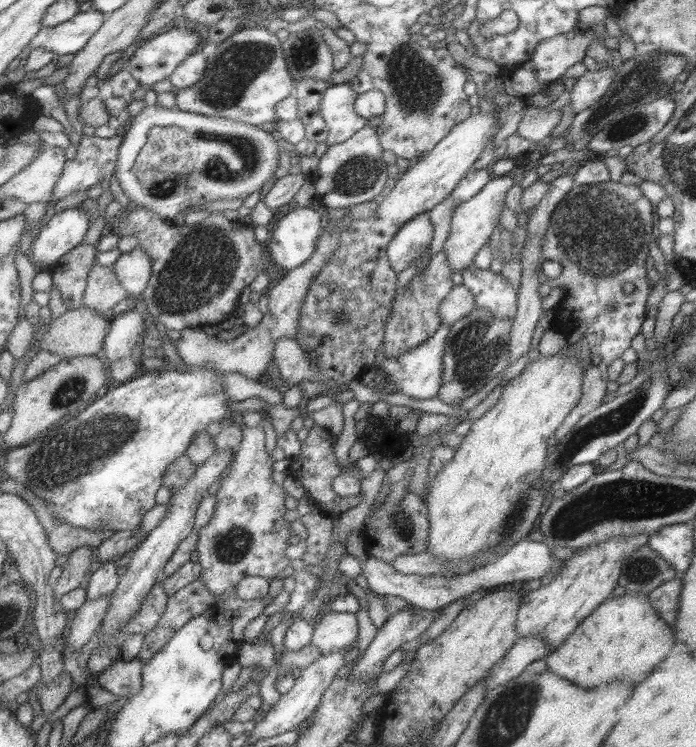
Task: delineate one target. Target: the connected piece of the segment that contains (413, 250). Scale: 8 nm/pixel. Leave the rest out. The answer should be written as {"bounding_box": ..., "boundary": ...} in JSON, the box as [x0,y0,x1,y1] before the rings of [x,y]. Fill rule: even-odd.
{"bounding_box":[386,212,433,272],"boundary":[[[425,212],[399,226],[386,248],[388,264],[393,272],[405,270],[415,258],[423,254],[432,241],[433,229]]]}

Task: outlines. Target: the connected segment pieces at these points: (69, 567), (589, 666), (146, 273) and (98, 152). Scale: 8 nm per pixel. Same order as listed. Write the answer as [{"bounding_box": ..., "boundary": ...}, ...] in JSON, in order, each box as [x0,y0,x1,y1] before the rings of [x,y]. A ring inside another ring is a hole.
[{"bounding_box":[52,546,95,611],"boundary":[[[81,546],[81,548],[73,550],[68,555],[67,561],[61,566],[63,567],[61,576],[57,578],[57,582],[52,588],[53,611],[63,611],[60,603],[61,596],[79,587],[85,573],[89,570],[89,568],[95,565],[93,557],[94,548],[87,546]]]},{"bounding_box":[544,591,673,688],"boundary":[[[625,591],[622,596],[612,595],[599,604],[587,618],[577,624],[575,630],[563,640],[563,644],[559,644],[558,648],[545,656],[544,660],[549,671],[565,680],[571,680],[571,684],[581,688],[595,688],[615,680],[625,680],[631,682],[631,686],[635,686],[641,680],[645,680],[645,676],[655,668],[655,664],[663,660],[663,656],[667,656],[671,646],[673,646],[671,630],[651,608],[647,594]]]},{"bounding_box":[112,245,151,297],"boundary":[[[138,245],[131,251],[121,253],[112,266],[121,286],[128,294],[137,297],[151,277],[149,257]]]},{"bounding_box":[50,136,121,201],"boundary":[[[85,136],[77,139],[75,157],[65,161],[61,176],[55,184],[50,195],[51,201],[59,201],[74,193],[86,192],[91,186],[99,184],[101,180],[109,181],[116,167],[118,148],[121,144],[121,137],[111,136],[110,138],[99,138],[99,136]]]}]

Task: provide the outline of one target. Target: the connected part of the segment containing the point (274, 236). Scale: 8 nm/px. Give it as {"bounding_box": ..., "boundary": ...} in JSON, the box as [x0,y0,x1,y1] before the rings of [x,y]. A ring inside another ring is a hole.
{"bounding_box":[266,206,320,272],"boundary":[[[305,206],[282,216],[266,242],[273,262],[284,272],[301,266],[313,254],[320,223],[317,211]]]}

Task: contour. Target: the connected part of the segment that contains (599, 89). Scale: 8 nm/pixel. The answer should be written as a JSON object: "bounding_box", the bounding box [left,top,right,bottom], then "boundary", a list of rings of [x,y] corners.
{"bounding_box":[569,66,615,113],"boundary":[[[609,66],[597,72],[585,71],[583,76],[576,80],[570,92],[569,103],[573,112],[579,113],[600,100],[611,85],[614,74],[615,72]]]}

